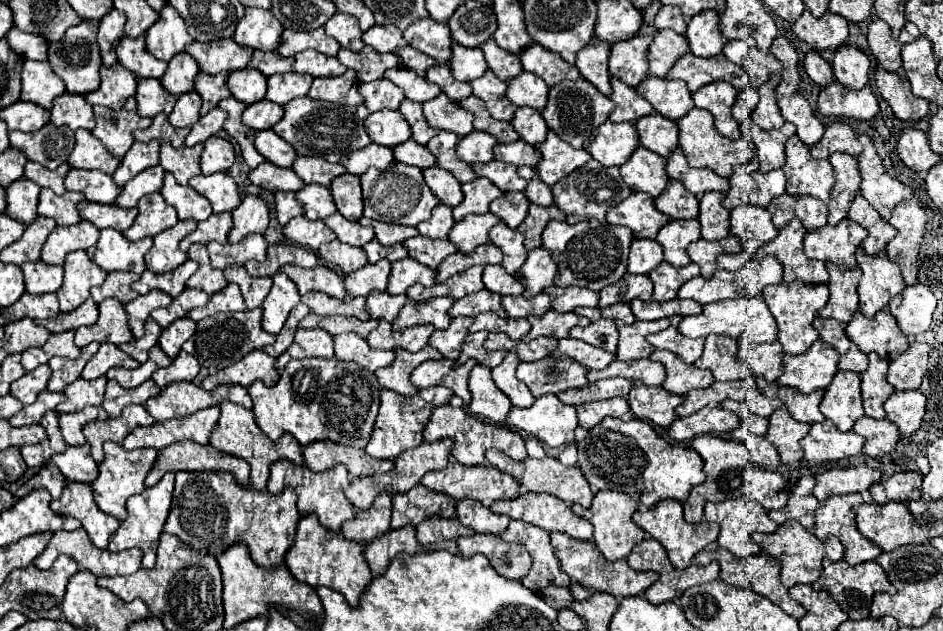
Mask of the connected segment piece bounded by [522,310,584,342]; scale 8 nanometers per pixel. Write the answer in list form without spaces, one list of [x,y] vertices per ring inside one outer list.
[[[548,310],[542,318],[528,318],[530,332],[522,338],[522,342],[530,342],[538,336],[550,336],[550,338],[566,338],[568,330],[574,326],[582,326],[582,318],[574,312],[560,314],[556,310]]]

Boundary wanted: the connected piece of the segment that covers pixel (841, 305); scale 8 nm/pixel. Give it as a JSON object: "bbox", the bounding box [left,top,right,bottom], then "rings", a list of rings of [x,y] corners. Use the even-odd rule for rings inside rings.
{"bbox":[818,264,862,326],"rings":[[[826,264],[826,266],[830,274],[830,282],[828,282],[830,300],[826,308],[822,308],[822,312],[818,314],[822,318],[834,318],[846,326],[860,308],[858,282],[860,282],[862,272],[860,268],[842,270],[842,268],[834,268],[834,264]]]}

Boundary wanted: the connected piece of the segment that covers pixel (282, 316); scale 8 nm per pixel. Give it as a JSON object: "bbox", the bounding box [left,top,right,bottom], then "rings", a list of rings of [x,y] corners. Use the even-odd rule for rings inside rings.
{"bbox":[262,272,300,334],"rings":[[[278,272],[278,276],[274,276],[274,286],[266,296],[266,302],[262,304],[262,328],[270,334],[278,334],[298,302],[300,294],[294,282],[286,274]]]}

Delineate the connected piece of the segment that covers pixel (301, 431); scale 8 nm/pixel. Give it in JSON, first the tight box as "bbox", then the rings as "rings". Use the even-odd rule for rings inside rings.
{"bbox":[248,358,380,448],"rings":[[[336,358],[292,360],[274,388],[254,382],[248,388],[248,394],[254,402],[252,410],[256,424],[270,440],[278,440],[278,436],[290,432],[302,446],[316,440],[330,440],[344,446],[366,448],[380,406],[376,376],[362,372],[362,368],[354,368],[354,364],[342,364]]]}

